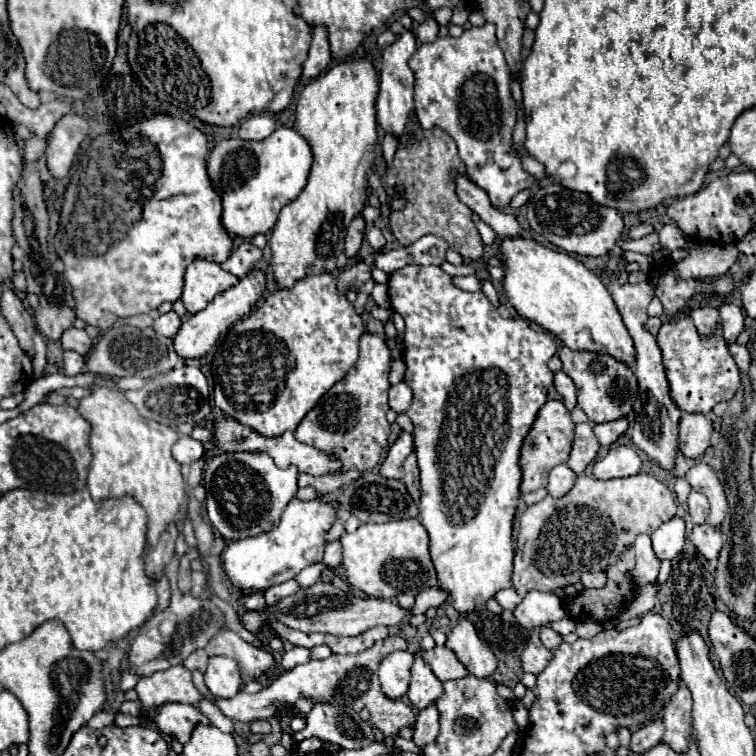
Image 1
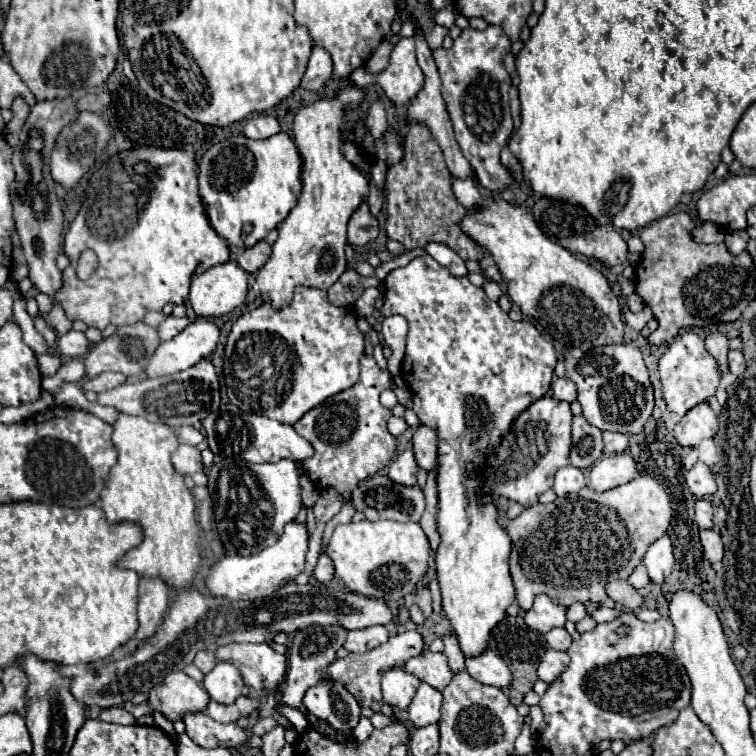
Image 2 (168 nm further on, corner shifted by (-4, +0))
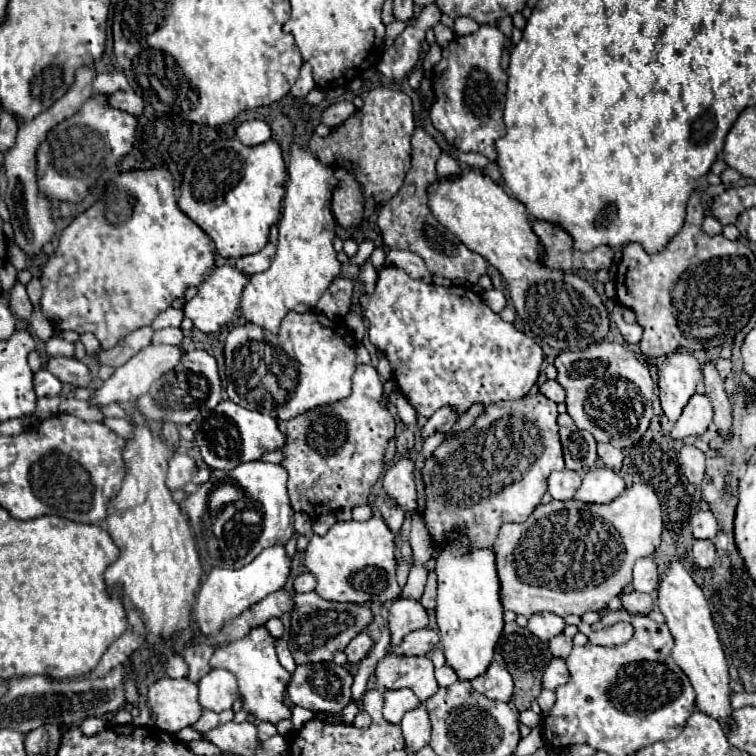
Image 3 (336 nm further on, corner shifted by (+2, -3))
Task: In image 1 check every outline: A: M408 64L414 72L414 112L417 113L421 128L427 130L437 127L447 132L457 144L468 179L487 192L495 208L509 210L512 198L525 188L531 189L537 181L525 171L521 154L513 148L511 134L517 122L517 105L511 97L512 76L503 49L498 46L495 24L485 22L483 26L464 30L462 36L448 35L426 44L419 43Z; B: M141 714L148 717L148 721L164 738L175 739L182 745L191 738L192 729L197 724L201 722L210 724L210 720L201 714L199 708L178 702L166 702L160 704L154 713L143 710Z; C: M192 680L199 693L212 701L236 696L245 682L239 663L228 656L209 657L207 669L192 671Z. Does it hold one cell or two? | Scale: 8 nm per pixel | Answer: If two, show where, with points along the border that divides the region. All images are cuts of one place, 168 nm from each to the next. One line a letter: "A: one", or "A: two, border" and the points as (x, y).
A: one
B: one
C: two, border (204, 672), (204, 684), (216, 698)

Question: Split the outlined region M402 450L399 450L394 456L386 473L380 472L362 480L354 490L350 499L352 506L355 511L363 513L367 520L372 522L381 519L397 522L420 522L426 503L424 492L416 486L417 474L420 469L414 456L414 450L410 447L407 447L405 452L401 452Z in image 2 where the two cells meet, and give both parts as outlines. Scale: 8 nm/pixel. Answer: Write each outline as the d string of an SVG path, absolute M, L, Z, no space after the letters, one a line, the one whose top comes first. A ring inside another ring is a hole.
M407 447L405 452L397 452L394 460L388 465L386 473L392 482L402 486L416 486L419 466L414 456L414 450Z
M380 472L370 476L354 490L350 499L355 511L359 511L366 516L367 520L375 522L377 520L393 520L397 522L419 523L421 515L425 511L424 492L417 486L402 486L392 482L387 473Z

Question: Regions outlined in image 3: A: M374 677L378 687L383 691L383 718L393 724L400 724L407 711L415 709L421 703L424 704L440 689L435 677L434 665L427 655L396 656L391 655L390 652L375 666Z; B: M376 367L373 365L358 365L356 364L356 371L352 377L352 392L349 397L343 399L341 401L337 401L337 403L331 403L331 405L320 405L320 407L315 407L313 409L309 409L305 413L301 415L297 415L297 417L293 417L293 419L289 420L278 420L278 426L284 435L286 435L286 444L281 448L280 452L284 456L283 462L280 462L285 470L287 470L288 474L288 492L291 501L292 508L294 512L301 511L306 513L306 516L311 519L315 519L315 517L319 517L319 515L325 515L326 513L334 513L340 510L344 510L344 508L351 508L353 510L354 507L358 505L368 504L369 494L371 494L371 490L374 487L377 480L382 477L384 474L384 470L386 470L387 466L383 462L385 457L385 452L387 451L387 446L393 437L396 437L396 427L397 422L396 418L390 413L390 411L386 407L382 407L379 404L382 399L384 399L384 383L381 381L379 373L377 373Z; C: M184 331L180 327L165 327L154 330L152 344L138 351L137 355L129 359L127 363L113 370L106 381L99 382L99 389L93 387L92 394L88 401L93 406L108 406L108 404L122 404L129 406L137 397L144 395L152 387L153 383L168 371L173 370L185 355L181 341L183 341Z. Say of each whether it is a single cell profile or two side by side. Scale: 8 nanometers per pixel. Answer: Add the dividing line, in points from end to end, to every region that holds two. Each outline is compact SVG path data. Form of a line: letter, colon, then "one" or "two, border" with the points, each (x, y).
A: two, border (383, 691), (385, 689), (407, 687), (421, 702)
B: one
C: two, border (152, 344), (166, 344), (180, 344)

